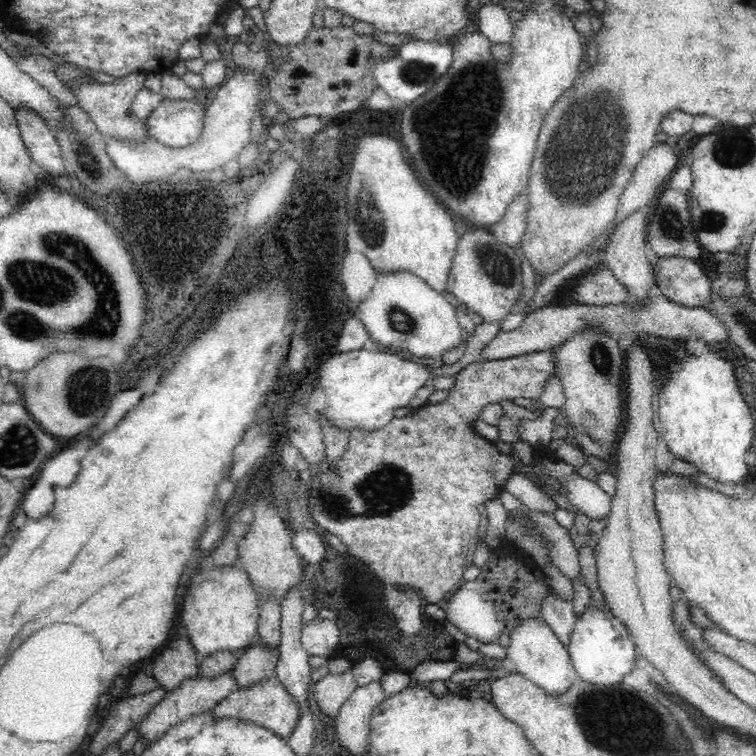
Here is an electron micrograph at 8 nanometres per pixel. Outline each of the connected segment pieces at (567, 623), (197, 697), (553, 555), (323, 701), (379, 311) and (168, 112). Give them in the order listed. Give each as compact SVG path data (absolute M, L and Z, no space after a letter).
M550 590L548 598L544 600L541 619L556 635L558 642L562 643L562 648L567 649L577 619L572 610L572 602L561 602L557 596L552 596Z
M233 674L220 675L215 679L206 679L200 676L197 679L185 680L174 692L166 694L155 708L141 720L136 728L138 740L146 742L148 746L161 739L171 728L177 727L177 724L186 719L202 716L202 714L211 714L216 704L236 691L236 686Z
M532 513L531 519L541 528L546 541L550 543L549 556L552 564L557 566L561 576L566 577L572 585L581 574L581 566L579 562L579 552L575 550L571 544L571 538L568 535L568 529L560 527L553 515L548 513Z
M351 671L340 676L333 676L328 674L326 678L322 678L320 682L313 686L312 695L318 709L324 715L336 720L340 714L340 709L347 701L347 698L356 689L356 682Z
M406 271L377 275L374 288L360 306L361 320L369 337L382 353L401 356L402 352L419 359L436 359L461 345L467 346L471 338L462 332L456 309L440 293L422 279Z
M163 99L148 118L149 137L170 148L191 145L202 136L206 124L205 110L196 99Z

